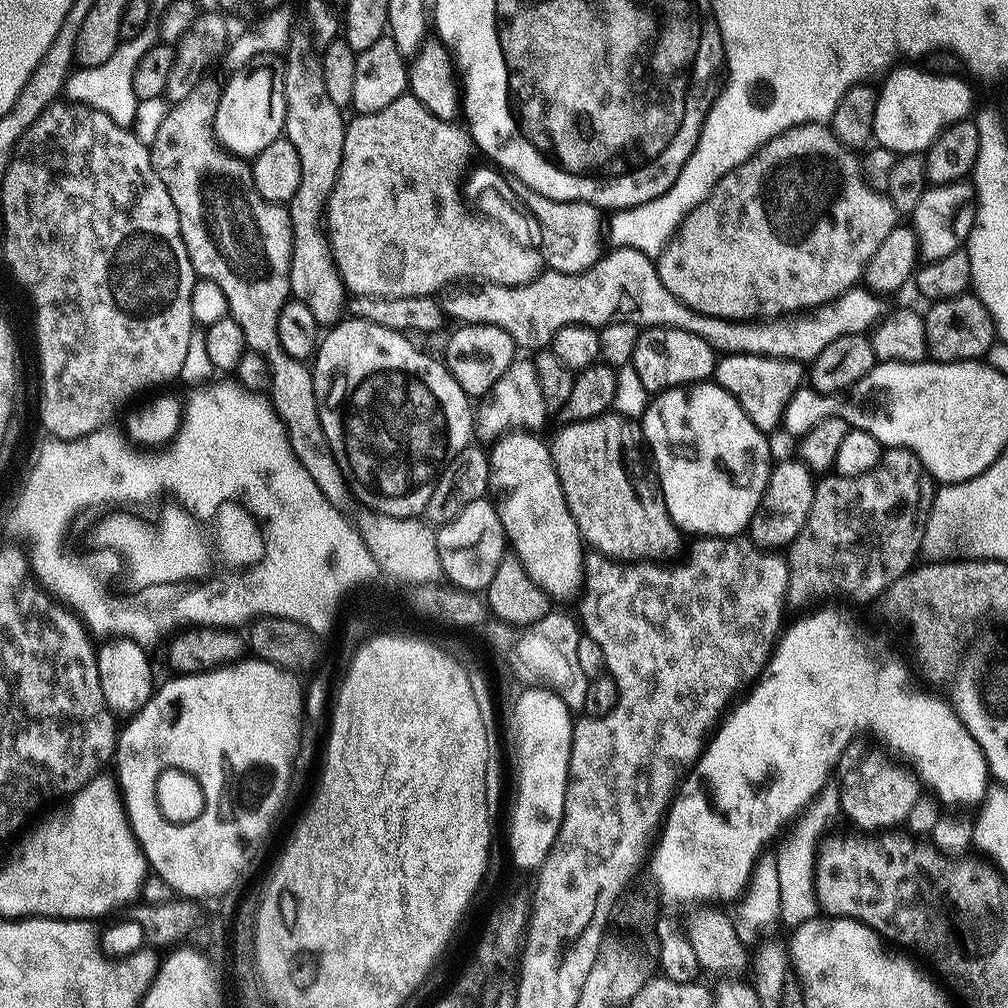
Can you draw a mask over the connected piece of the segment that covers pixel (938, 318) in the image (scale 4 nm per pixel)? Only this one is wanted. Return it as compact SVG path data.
M965 294L938 300L927 305L928 312L923 313L924 329L926 330L926 346L928 356L933 361L945 364L946 362L962 362L963 360L978 360L987 357L990 346L997 343L996 327L982 302L975 294Z

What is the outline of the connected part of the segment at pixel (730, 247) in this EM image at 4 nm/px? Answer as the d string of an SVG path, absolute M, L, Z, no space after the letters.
M823 123L799 124L796 128L786 130L763 144L750 159L739 164L734 171L727 172L712 187L710 195L683 220L667 246L660 251L655 265L662 278L662 286L666 286L666 289L688 308L727 320L758 320L775 318L783 314L798 314L809 308L817 308L819 304L830 302L841 292L857 287L865 266L874 256L874 250L878 250L878 246L882 246L882 242L886 242L888 235L897 228L898 213L885 193L873 192L865 184L861 161L857 157L855 160L852 156L855 155L836 139L831 127Z

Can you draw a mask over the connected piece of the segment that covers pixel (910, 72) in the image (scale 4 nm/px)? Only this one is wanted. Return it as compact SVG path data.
M897 66L883 77L882 83L884 85L879 85L876 97L872 134L879 147L889 148L891 152L897 154L927 153L929 146L939 138L945 128L949 128L951 124L957 124L973 111L972 92L968 89L967 82L960 76L935 76L916 66Z

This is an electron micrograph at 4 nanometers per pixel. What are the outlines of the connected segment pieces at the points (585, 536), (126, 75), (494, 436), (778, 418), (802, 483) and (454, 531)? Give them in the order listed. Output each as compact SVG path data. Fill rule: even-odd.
M612 410L605 412L603 416L564 424L561 432L550 440L554 470L558 474L566 506L580 531L580 538L589 549L621 562L672 562L677 559L675 556L680 548L682 533L673 524L666 510L659 483L654 479L649 465L647 468L640 457L638 432L637 429L636 432L632 429L632 424L633 421L629 417Z
M151 27L144 28L134 38L123 40L114 54L102 62L100 66L80 68L69 73L65 80L65 97L79 104L90 105L94 109L102 110L108 117L119 125L131 127L136 118L140 101L133 92L134 68L138 59L158 42L158 36Z
M531 359L513 360L511 366L494 382L494 386L474 408L474 436L487 442L495 442L502 436L517 430L540 428L550 416L546 402L542 402L542 388L538 386L536 365Z
M724 354L717 359L714 373L715 383L721 384L728 393L746 410L746 414L765 434L781 427L784 411L795 392L802 387L806 368L801 361L783 360L773 356L755 356L754 354Z
M793 458L784 460L781 464L780 461L773 463L766 490L746 529L752 543L765 550L787 549L788 545L794 542L794 538L798 538L802 526L806 526L816 486L817 481L814 479L813 471L803 460Z
M477 498L470 502L452 521L441 525L436 532L438 558L447 581L475 594L487 589L490 578L494 578L494 570L498 570L498 562L502 562L506 554L504 527L496 513L495 503L488 500Z

